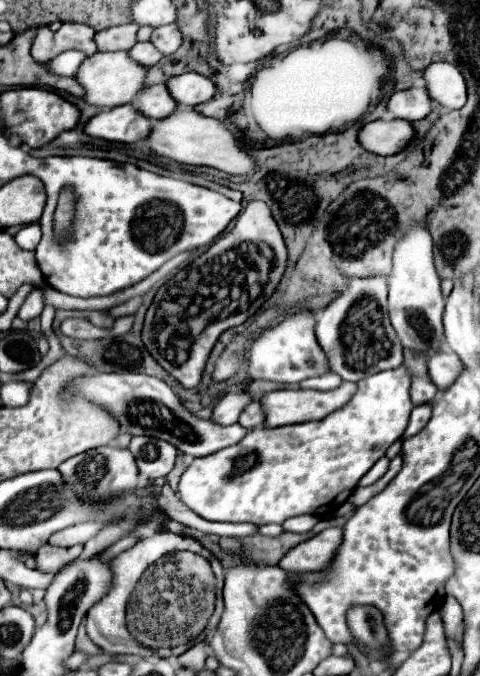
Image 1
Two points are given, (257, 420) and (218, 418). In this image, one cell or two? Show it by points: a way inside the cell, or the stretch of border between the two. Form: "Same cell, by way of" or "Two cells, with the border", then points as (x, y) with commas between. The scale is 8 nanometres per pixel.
Two cells, with the border (237, 423), (237, 420), (239, 419), (241, 412), (245, 409), (245, 406), (254, 401)

